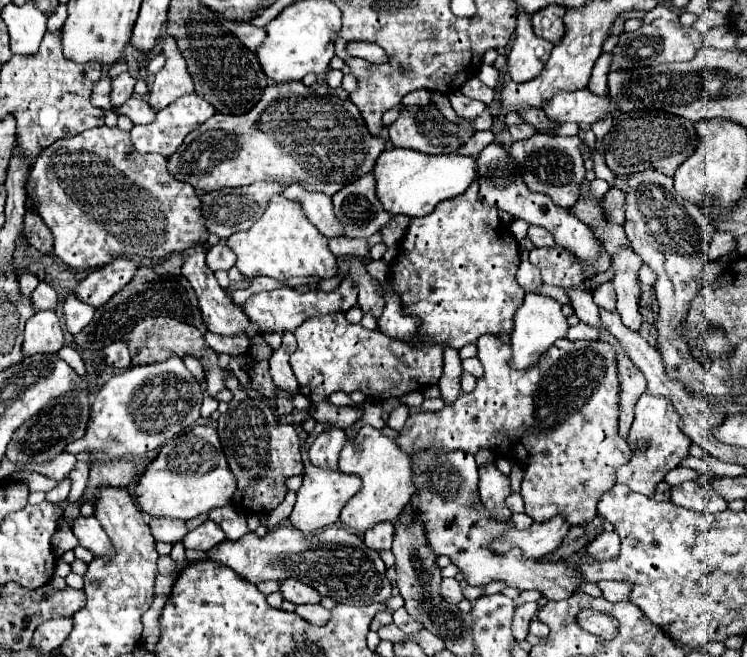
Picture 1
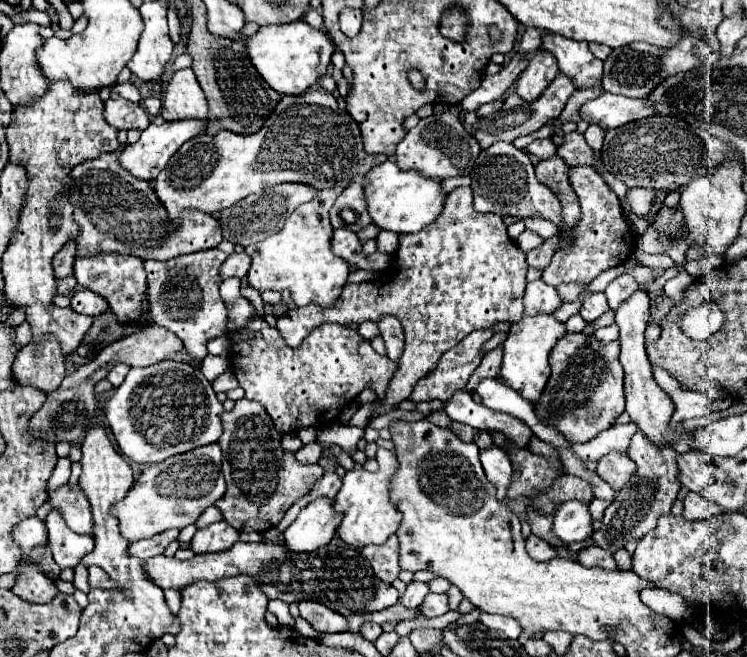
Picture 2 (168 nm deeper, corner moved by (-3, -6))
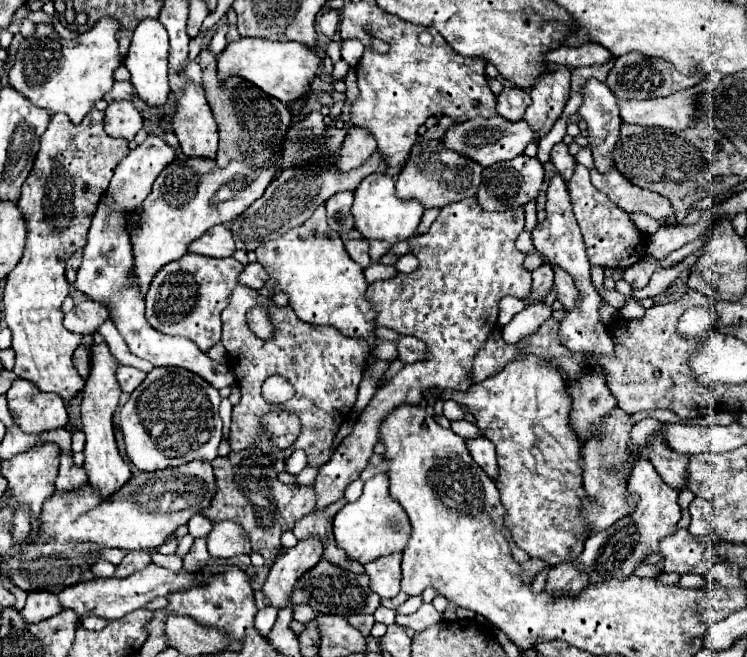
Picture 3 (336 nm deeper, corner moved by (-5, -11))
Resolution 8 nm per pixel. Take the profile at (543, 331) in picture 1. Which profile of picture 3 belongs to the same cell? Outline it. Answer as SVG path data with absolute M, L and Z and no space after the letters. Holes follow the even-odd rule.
M524 356L504 368L500 374L472 384L466 394L454 390L434 390L434 396L466 404L468 410L474 414L480 432L496 446L500 468L496 488L500 492L500 502L506 508L504 524L506 528L510 528L516 546L530 558L544 560L548 566L558 566L576 558L582 552L584 540L588 538L588 534L584 534L584 530L588 530L584 526L588 524L584 522L584 516L580 512L586 492L580 472L580 442L570 426L572 400L566 392L560 372L556 372L552 364L540 360L538 356Z

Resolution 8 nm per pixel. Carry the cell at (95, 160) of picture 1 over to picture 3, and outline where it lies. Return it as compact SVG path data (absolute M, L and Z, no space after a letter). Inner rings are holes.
M212 226L202 238L190 244L190 252L210 258L230 258L236 252L232 234L226 226Z

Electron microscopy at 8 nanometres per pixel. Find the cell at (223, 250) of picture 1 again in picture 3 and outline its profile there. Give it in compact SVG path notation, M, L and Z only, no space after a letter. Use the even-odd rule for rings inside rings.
M258 262L256 264L248 264L244 268L244 272L240 274L240 284L248 286L248 288L254 288L254 290L260 290L266 280L268 280L268 274Z

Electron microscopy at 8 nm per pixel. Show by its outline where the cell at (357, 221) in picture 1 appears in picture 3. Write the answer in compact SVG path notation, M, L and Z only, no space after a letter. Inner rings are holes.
M338 192L336 196L332 196L324 204L326 206L326 214L328 214L328 224L338 234L350 232L354 228L354 220L352 220L352 214L350 214L352 200L354 200L352 192Z

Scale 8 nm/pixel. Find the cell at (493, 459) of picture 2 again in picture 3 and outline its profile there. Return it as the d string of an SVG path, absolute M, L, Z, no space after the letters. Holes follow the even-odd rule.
M478 436L478 438L466 438L466 446L468 446L468 452L470 456L474 458L474 462L490 476L490 478L496 478L498 474L498 464L496 464L496 448L494 444L484 438L484 436Z

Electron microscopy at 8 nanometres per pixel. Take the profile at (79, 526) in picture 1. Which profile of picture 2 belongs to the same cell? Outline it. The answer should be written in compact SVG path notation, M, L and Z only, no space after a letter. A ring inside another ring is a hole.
M68 485L60 487L50 497L50 503L52 503L52 507L58 507L62 511L68 527L74 533L94 535L94 521L92 521L90 503L80 487L68 487Z

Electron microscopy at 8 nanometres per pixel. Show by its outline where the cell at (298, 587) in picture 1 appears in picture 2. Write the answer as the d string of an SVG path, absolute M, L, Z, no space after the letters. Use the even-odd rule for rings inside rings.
M298 601L300 617L304 617L316 631L320 633L340 633L348 629L348 623L336 611L330 611L322 603L316 601Z

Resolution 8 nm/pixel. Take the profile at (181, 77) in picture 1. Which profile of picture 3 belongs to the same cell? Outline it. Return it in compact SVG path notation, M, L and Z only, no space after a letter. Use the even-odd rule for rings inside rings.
M194 82L188 84L178 100L174 114L174 134L188 158L216 158L218 132L204 90Z

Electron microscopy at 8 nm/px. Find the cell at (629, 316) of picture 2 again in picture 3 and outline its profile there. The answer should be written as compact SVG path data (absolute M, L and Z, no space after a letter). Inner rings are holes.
M652 440L650 446L650 462L654 464L660 478L670 484L676 490L682 490L688 486L688 456L680 456L678 452L672 452L668 446L664 446L662 440Z

